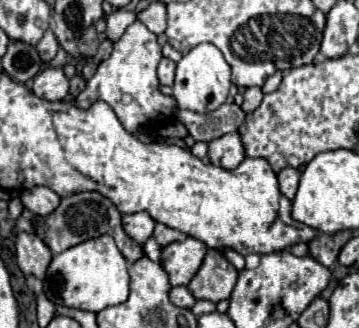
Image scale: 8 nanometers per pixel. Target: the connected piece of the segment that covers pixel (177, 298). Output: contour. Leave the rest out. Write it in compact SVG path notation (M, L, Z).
M176 286L170 290L170 302L178 308L192 308L196 300L190 296L190 290L186 286Z

